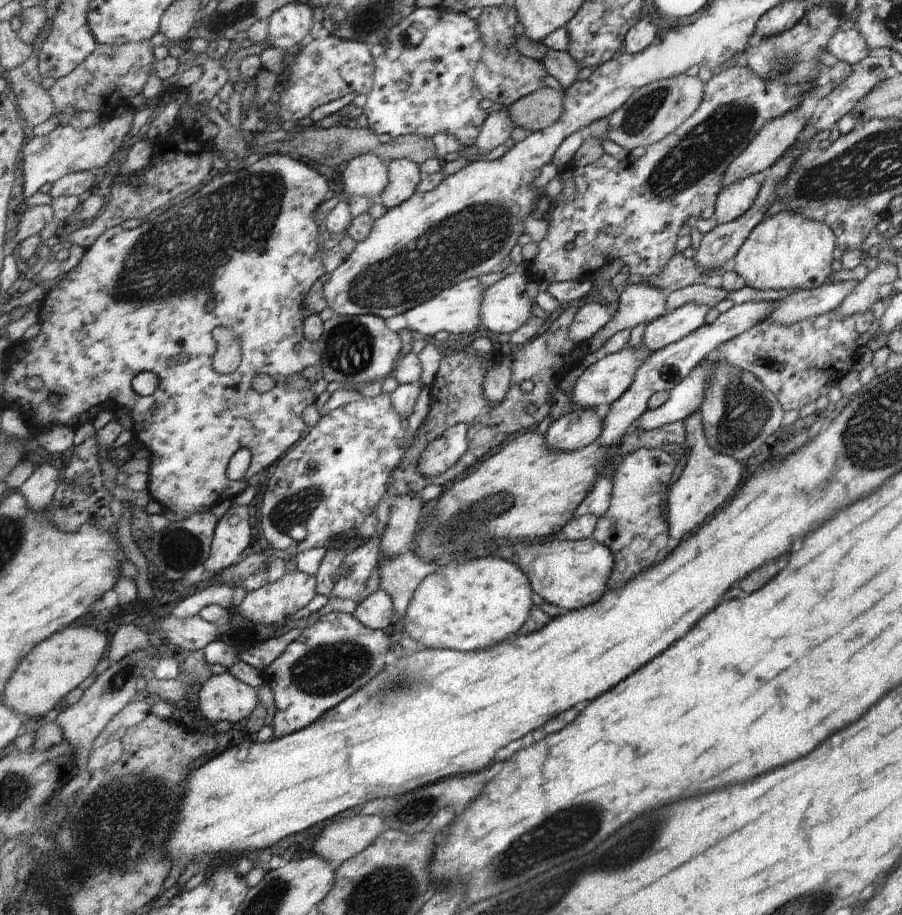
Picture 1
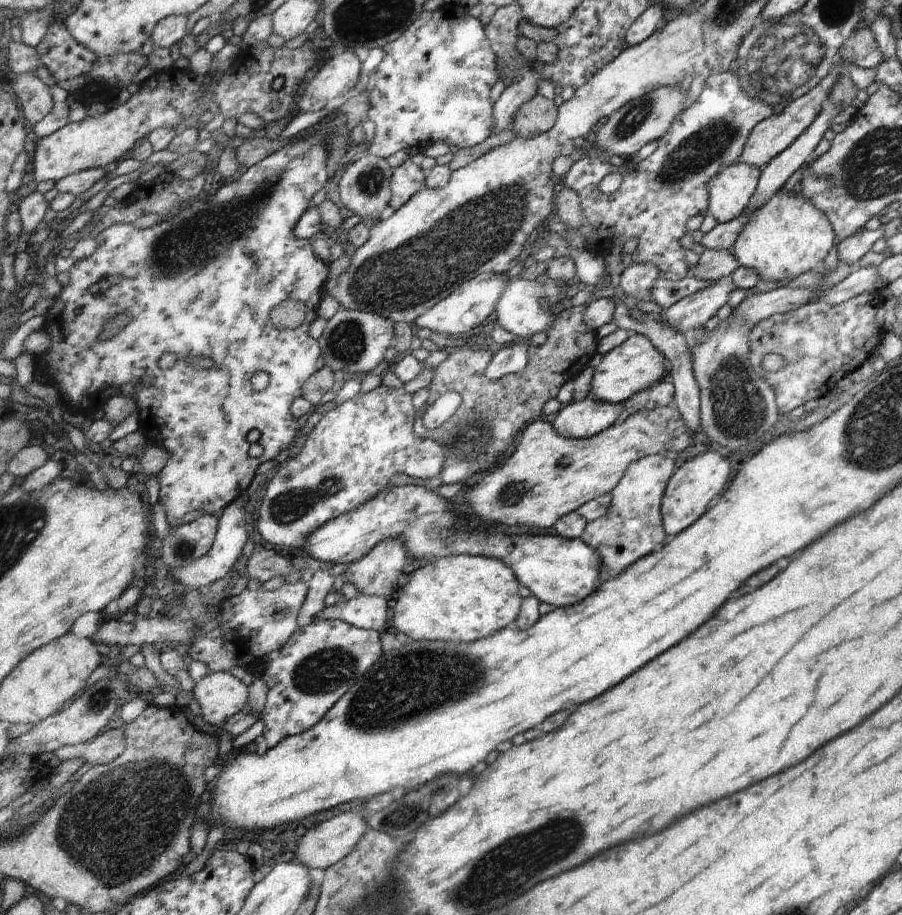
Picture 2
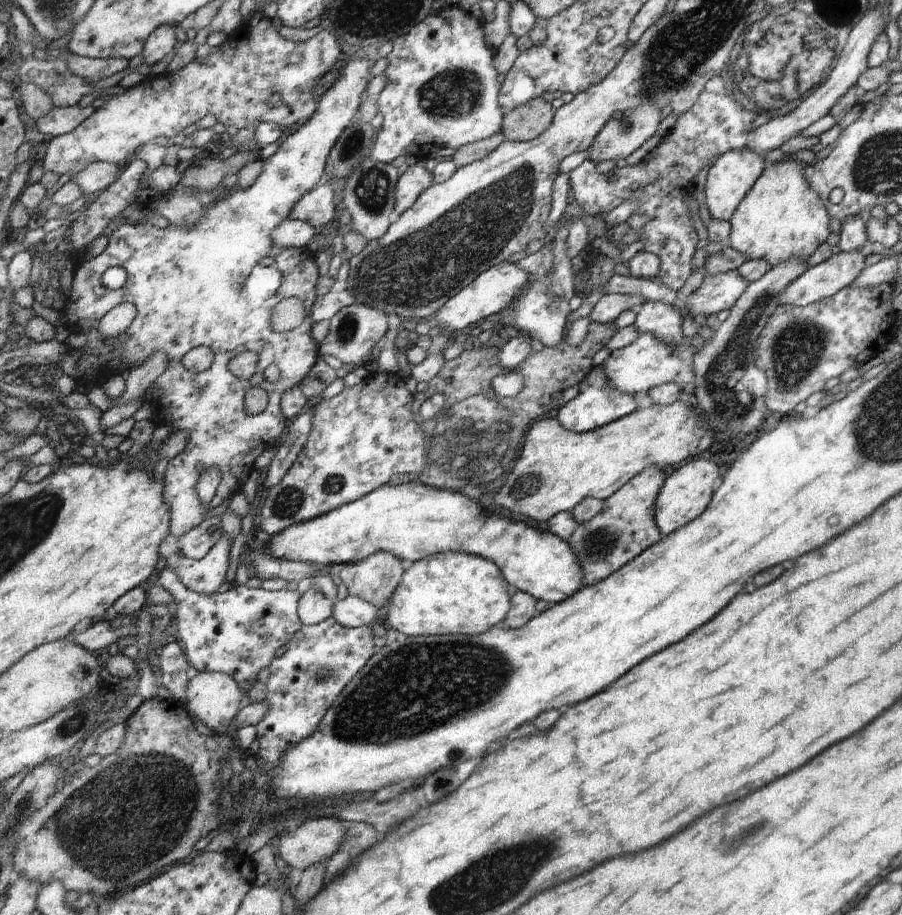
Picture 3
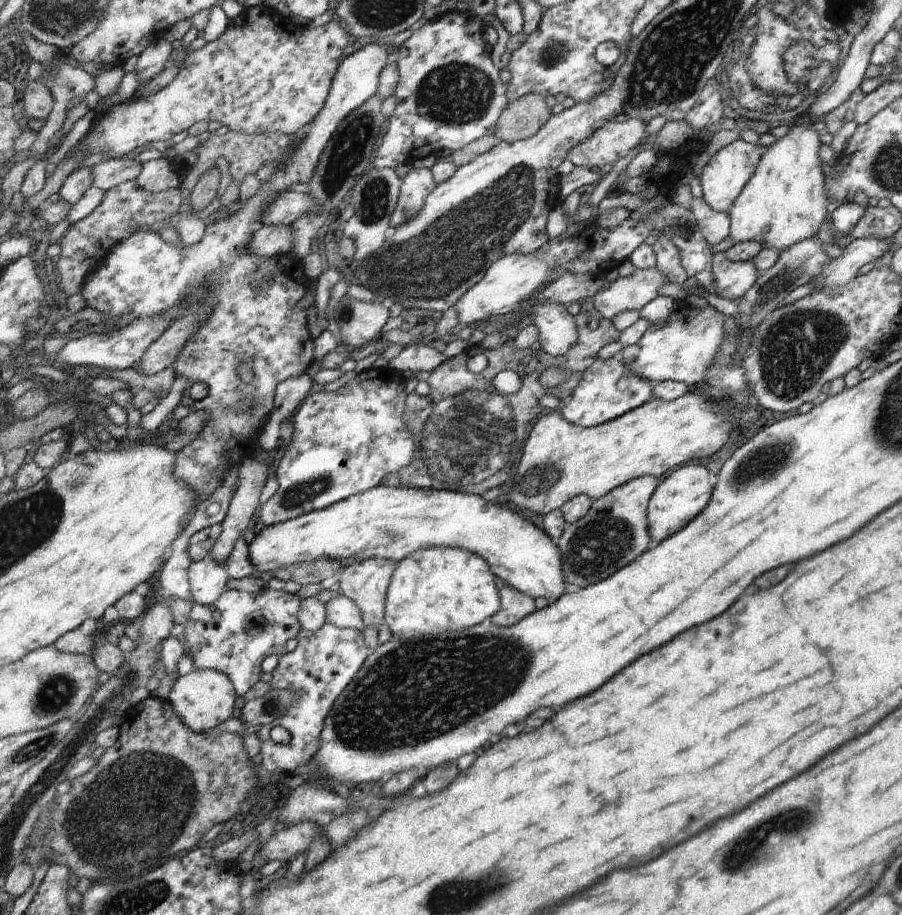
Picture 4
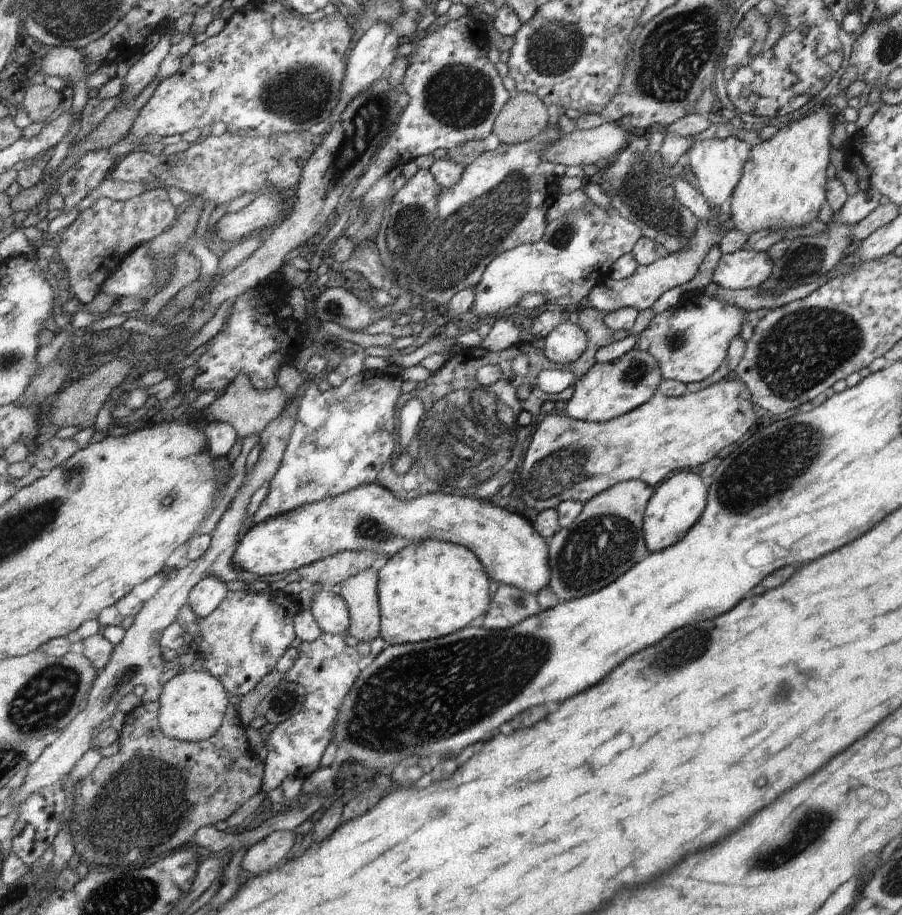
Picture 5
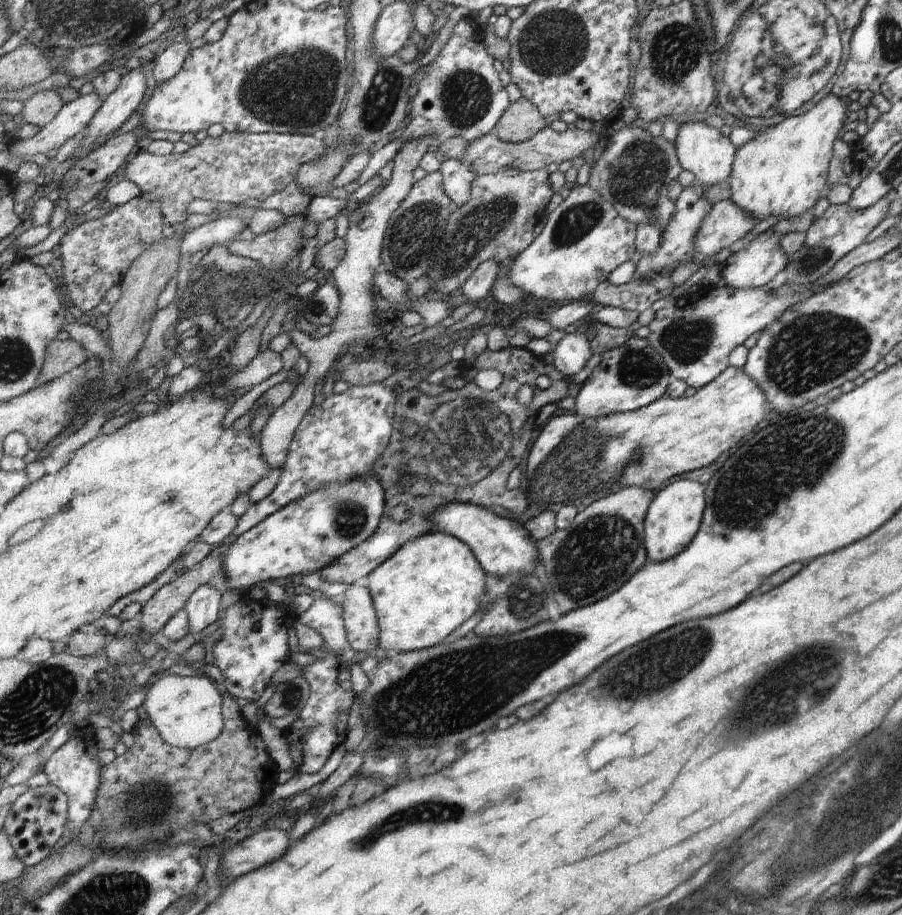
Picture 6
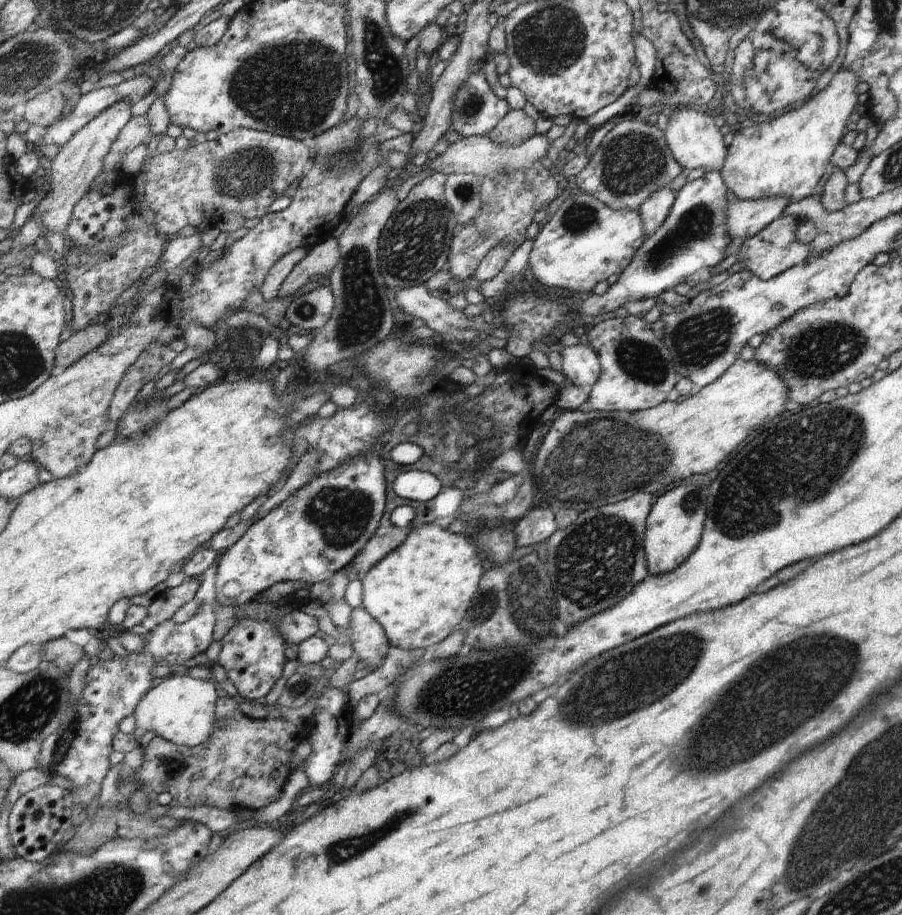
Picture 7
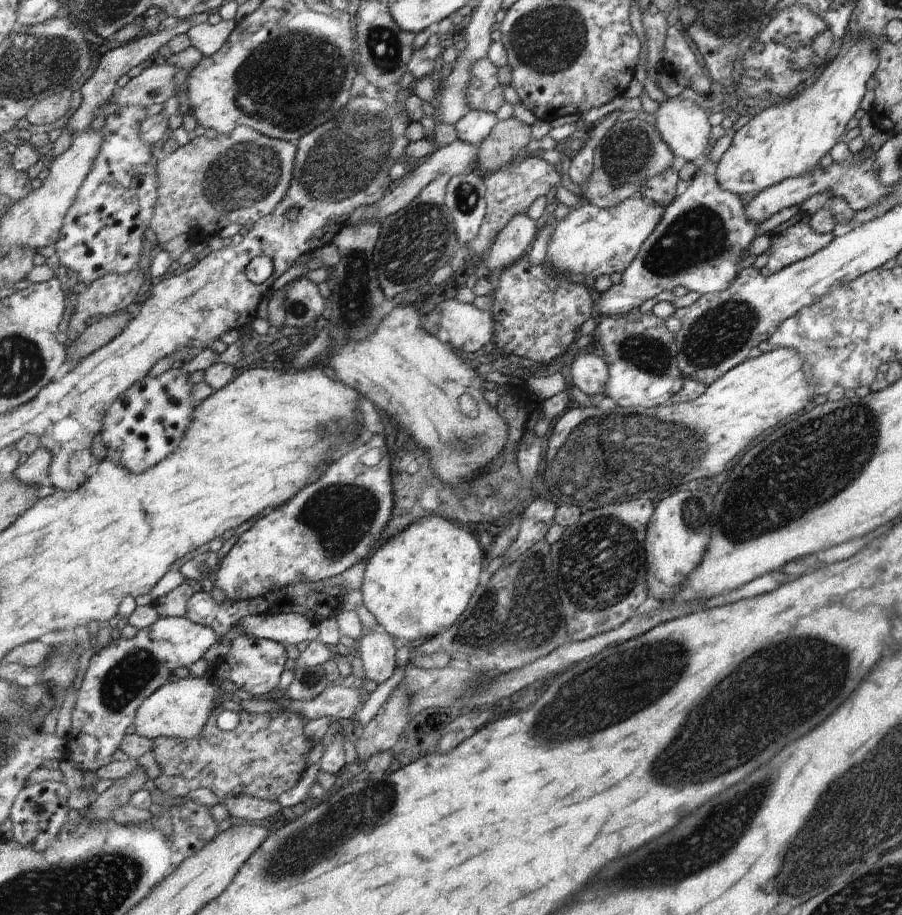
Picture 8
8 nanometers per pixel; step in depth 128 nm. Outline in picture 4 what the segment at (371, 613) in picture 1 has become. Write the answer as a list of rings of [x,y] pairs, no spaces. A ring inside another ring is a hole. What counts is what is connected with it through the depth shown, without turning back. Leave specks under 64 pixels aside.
[[[338,593],[326,602],[326,619],[341,629],[357,629],[362,631],[365,628],[364,616],[360,606],[343,593]]]

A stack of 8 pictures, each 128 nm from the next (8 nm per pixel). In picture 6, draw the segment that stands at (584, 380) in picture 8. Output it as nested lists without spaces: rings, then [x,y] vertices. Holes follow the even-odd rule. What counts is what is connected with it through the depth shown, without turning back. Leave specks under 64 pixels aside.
[[[574,332],[566,334],[553,345],[553,362],[564,375],[575,376],[587,366],[587,362],[593,358],[593,353],[590,337]]]

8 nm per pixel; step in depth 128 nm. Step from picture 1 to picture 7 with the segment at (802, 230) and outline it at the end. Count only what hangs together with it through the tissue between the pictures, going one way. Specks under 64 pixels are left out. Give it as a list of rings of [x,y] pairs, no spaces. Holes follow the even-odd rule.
[[[841,70],[823,90],[797,110],[789,110],[774,120],[765,120],[738,130],[728,146],[724,166],[718,174],[725,187],[737,199],[759,200],[785,196],[790,203],[813,196],[813,188],[822,177],[835,147],[845,134],[845,124],[857,103],[857,76],[851,70]]]

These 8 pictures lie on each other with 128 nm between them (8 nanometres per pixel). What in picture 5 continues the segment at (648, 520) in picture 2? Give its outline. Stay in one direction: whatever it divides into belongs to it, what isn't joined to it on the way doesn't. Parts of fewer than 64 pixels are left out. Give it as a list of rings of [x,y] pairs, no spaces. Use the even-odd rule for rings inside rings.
[[[639,479],[621,482],[584,504],[577,520],[546,539],[550,548],[550,590],[558,600],[573,600],[597,592],[643,562],[650,550],[644,533],[644,516],[656,489]]]

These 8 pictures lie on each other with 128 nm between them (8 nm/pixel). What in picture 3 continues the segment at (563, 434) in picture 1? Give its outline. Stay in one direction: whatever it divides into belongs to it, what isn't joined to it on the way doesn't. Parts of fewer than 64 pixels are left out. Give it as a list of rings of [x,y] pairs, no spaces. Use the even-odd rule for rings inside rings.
[[[602,365],[594,367],[580,384],[578,395],[565,405],[558,408],[558,421],[567,429],[576,433],[586,433],[619,420],[639,409],[637,396],[621,392],[613,383],[609,382],[608,375]]]

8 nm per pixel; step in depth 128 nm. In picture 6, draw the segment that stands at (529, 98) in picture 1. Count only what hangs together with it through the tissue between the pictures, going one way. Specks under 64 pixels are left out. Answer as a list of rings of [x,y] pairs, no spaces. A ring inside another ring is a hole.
[[[522,97],[514,102],[501,120],[493,134],[508,143],[528,141],[547,127],[545,116],[528,98]]]

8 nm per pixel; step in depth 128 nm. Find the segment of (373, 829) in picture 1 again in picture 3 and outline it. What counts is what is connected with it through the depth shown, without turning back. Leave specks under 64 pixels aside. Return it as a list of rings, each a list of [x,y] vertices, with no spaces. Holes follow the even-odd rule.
[[[333,817],[305,821],[293,832],[277,838],[276,850],[288,867],[304,871],[319,861],[328,862],[347,838],[349,823]]]

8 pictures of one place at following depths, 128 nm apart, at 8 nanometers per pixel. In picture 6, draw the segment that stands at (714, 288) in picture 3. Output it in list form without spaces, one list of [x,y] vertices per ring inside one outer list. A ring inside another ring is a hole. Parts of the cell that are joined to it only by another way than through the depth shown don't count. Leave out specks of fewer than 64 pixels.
[[[771,228],[758,234],[745,248],[731,253],[720,265],[720,276],[723,277],[725,285],[732,289],[744,289],[751,287],[762,287],[777,274],[781,272],[788,263],[788,257],[778,243],[778,234]]]

